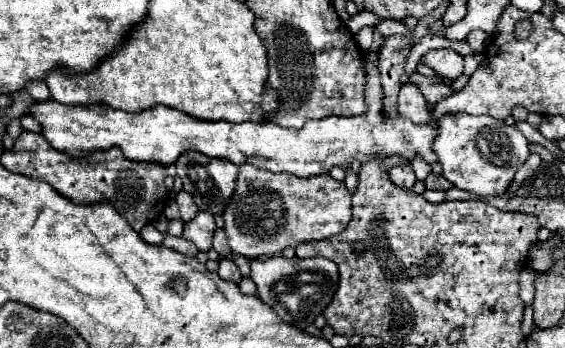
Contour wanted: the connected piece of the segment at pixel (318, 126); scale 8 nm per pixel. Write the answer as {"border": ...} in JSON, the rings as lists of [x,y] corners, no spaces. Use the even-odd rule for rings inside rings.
{"border":[[[364,56],[364,74],[366,74],[366,106],[368,110],[360,116],[344,118],[330,116],[322,120],[308,120],[300,130],[282,128],[274,122],[202,122],[190,118],[168,106],[154,106],[150,110],[130,114],[114,110],[104,104],[94,106],[64,106],[54,100],[38,102],[32,106],[32,116],[42,124],[46,140],[52,148],[62,150],[70,156],[84,156],[98,150],[110,150],[118,146],[128,160],[134,162],[154,162],[154,164],[176,164],[176,160],[188,152],[196,150],[208,158],[224,158],[240,164],[254,164],[268,172],[286,172],[298,178],[312,178],[328,174],[334,166],[350,166],[354,160],[360,164],[374,158],[398,156],[402,160],[422,158],[428,164],[438,162],[432,142],[438,136],[434,124],[414,124],[408,118],[384,116],[384,90],[380,84],[378,66],[368,62]]]}

